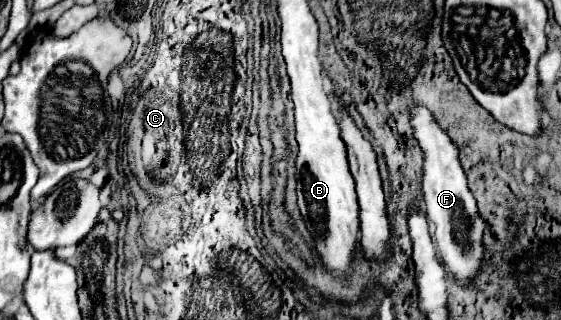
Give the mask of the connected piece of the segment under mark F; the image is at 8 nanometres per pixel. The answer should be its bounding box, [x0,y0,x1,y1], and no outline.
[410,100,486,288]

